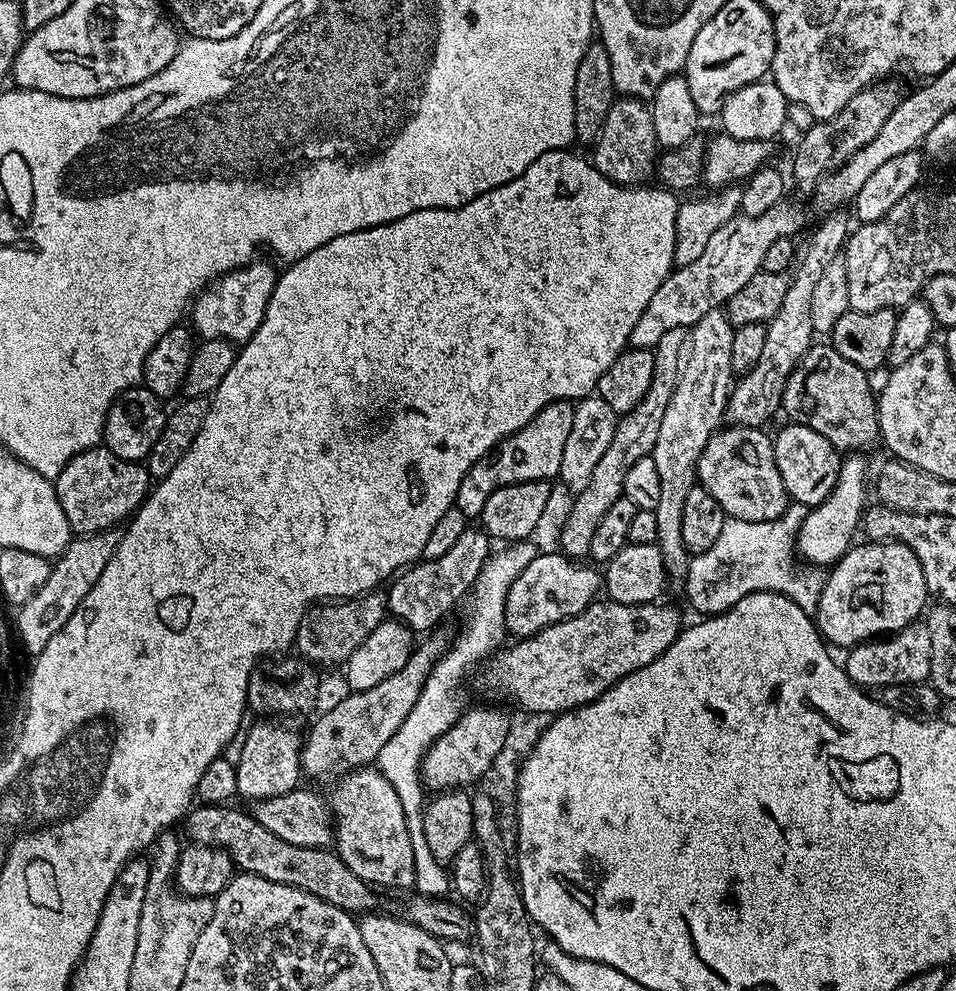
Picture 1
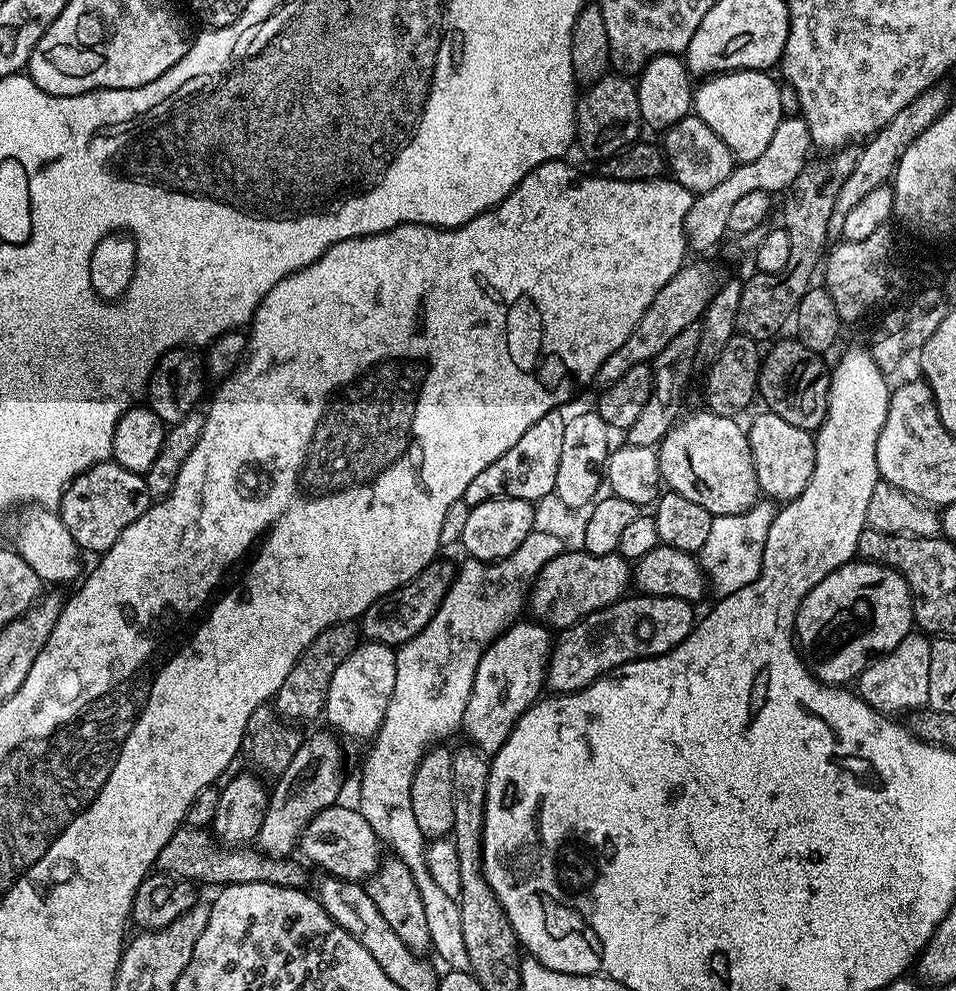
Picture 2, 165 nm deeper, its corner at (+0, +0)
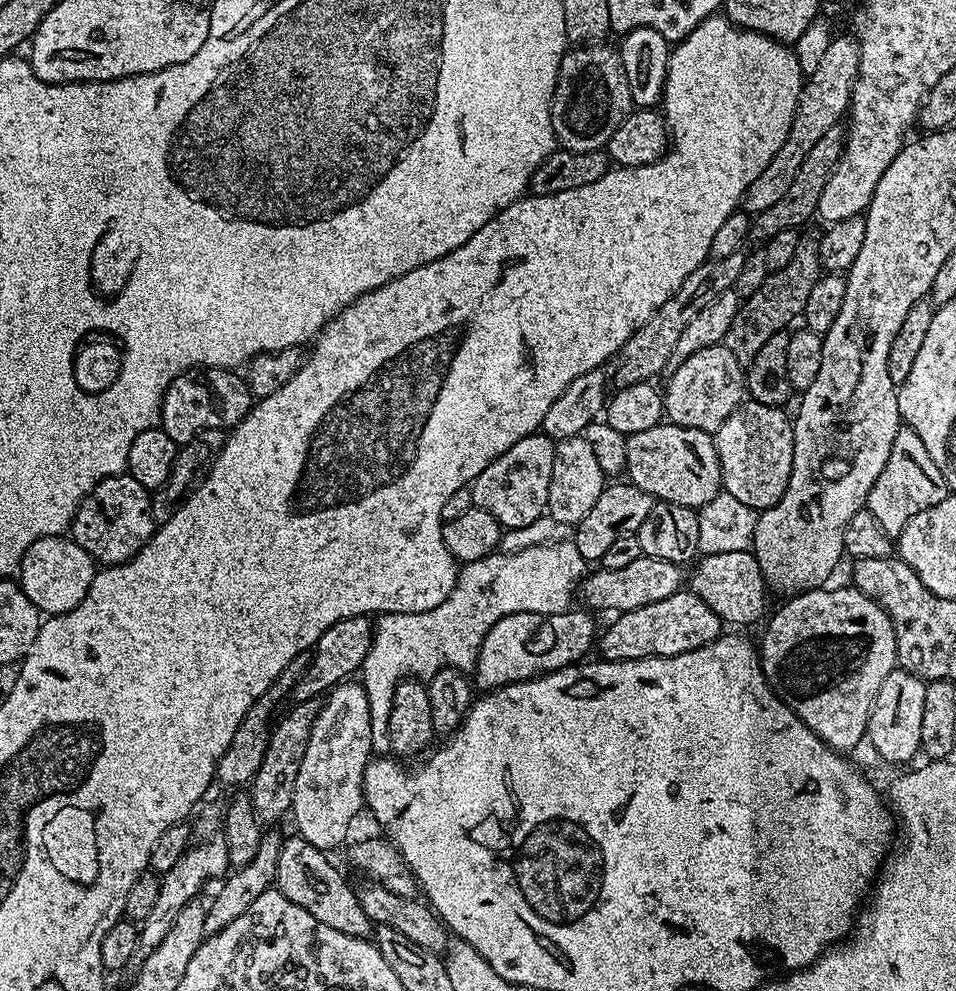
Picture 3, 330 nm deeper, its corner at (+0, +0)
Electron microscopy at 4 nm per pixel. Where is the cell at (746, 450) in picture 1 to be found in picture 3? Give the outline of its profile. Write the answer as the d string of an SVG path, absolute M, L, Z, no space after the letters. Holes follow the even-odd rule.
M659 422L652 429L628 436L626 476L657 501L701 509L722 491L716 441L709 433Z

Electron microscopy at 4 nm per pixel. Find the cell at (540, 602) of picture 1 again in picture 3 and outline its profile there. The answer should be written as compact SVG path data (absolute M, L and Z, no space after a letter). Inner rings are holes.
M643 554L634 558L634 562L630 562L630 566L626 566L622 570L601 567L599 571L592 573L589 571L582 580L584 600L589 604L585 605L597 613L599 613L598 611L612 612L611 614L629 612L635 608L646 606L650 602L670 598L681 587L679 565L665 560L655 560L654 557Z

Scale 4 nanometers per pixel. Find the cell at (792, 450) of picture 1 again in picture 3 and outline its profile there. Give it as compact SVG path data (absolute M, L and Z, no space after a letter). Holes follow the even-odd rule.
M749 399L739 404L714 433L723 491L757 510L776 505L790 478L794 462L793 421L784 411L783 407L771 408Z

